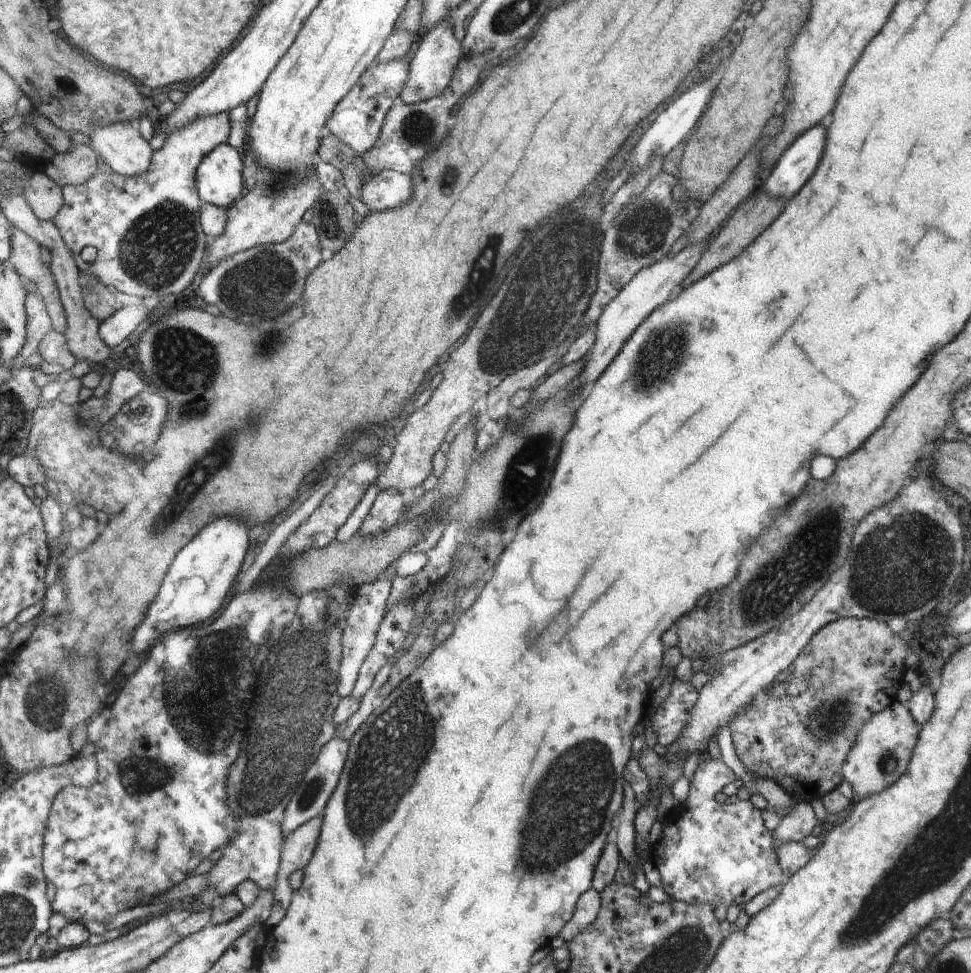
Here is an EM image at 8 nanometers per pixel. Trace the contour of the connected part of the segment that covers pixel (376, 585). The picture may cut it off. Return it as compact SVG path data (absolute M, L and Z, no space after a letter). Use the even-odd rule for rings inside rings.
M385 576L371 583L364 583L355 590L355 603L349 608L344 620L343 662L339 668L340 691L338 693L341 699L351 696L360 667L375 645L377 630L384 615L387 613L387 600L390 591L391 578L387 579Z

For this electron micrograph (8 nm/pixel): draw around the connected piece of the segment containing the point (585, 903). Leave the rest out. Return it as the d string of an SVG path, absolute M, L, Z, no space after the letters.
M590 887L577 900L572 918L562 927L560 938L564 938L566 942L571 941L578 933L595 922L600 912L602 897L600 893Z

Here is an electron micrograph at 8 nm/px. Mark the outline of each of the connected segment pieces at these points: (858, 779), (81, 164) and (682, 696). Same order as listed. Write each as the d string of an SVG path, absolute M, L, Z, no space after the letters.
M898 701L863 724L841 768L844 780L852 785L856 800L880 794L906 772L918 736L917 724L908 707Z
M91 145L75 146L65 153L55 153L47 160L45 173L58 186L78 186L94 178L98 172L98 158Z
M675 678L668 698L648 715L658 734L658 744L666 747L679 738L690 720L698 693L690 683Z

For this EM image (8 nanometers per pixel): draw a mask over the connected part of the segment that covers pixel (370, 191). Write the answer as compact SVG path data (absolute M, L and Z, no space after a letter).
M388 169L366 175L359 198L371 212L402 207L411 198L410 175Z

